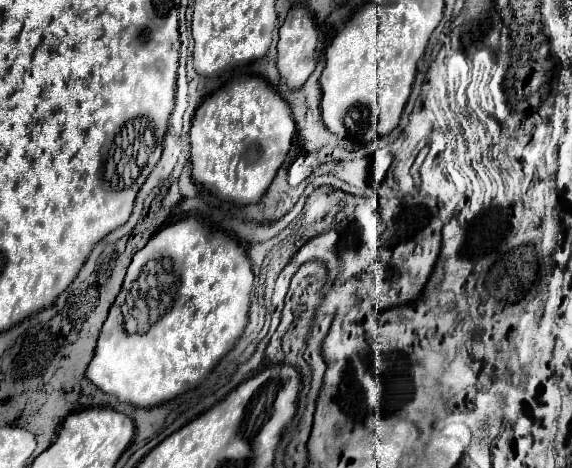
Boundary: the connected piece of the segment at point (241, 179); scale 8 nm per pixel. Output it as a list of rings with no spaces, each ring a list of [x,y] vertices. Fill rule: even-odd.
[[[263,78],[232,79],[208,95],[193,116],[189,132],[193,180],[205,188],[217,188],[239,204],[255,204],[283,164],[293,134],[289,104]]]

